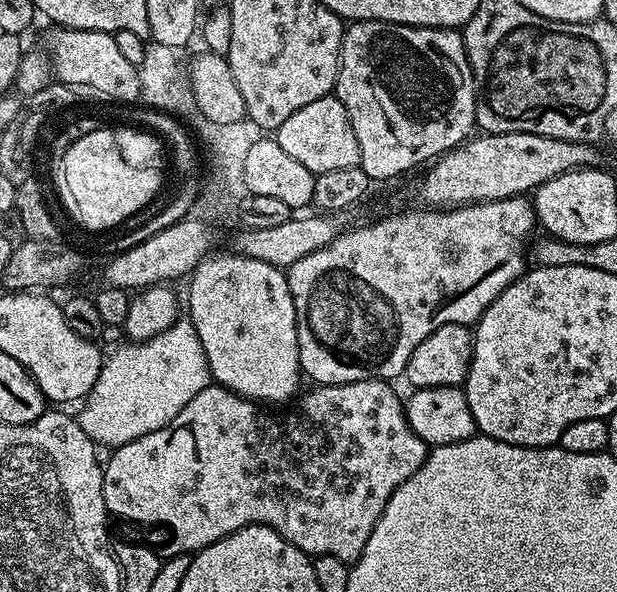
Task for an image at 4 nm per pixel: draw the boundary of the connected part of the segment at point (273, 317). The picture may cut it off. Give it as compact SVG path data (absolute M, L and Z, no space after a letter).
M209 254L196 266L190 276L188 303L186 299L186 315L202 341L212 379L261 405L291 400L301 390L302 372L287 274L266 261L254 261L254 257L216 254Z

